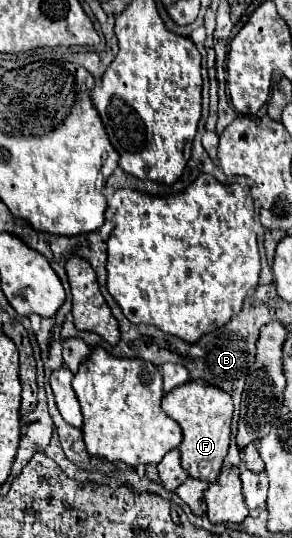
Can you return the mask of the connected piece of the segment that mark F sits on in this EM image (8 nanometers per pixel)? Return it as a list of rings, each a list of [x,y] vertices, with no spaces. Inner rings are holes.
[[[188,381],[164,395],[162,409],[182,427],[184,439],[180,443],[180,453],[182,453],[184,471],[190,477],[214,483],[220,475],[230,445],[232,397],[214,385],[202,381]]]

